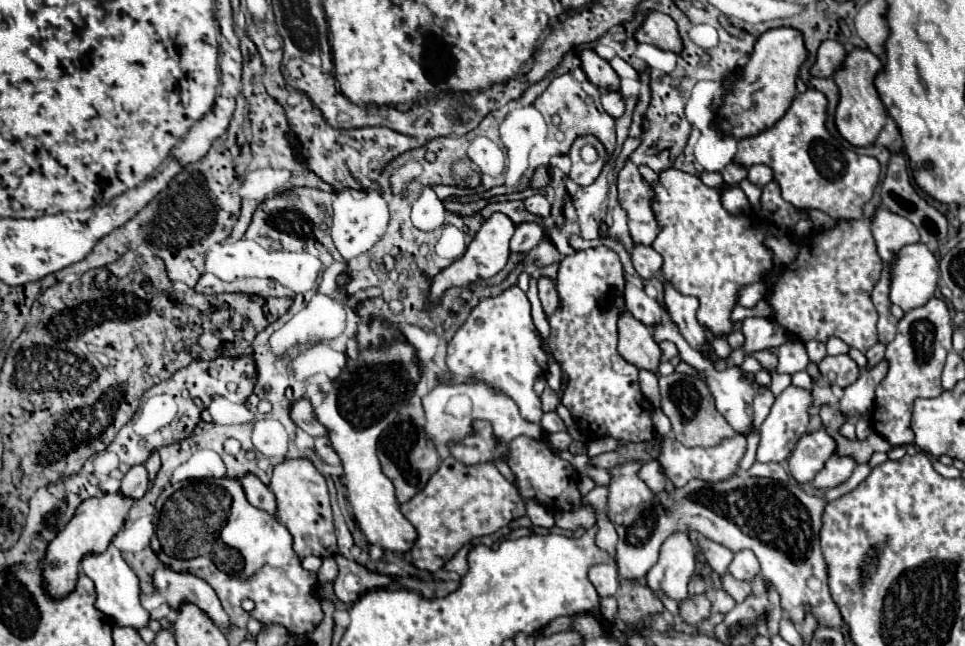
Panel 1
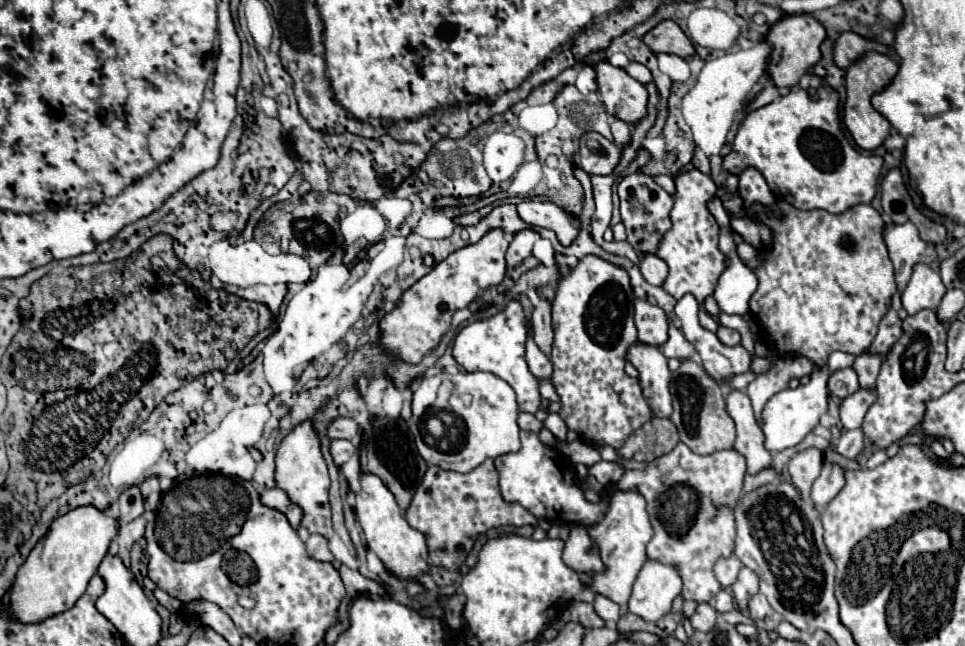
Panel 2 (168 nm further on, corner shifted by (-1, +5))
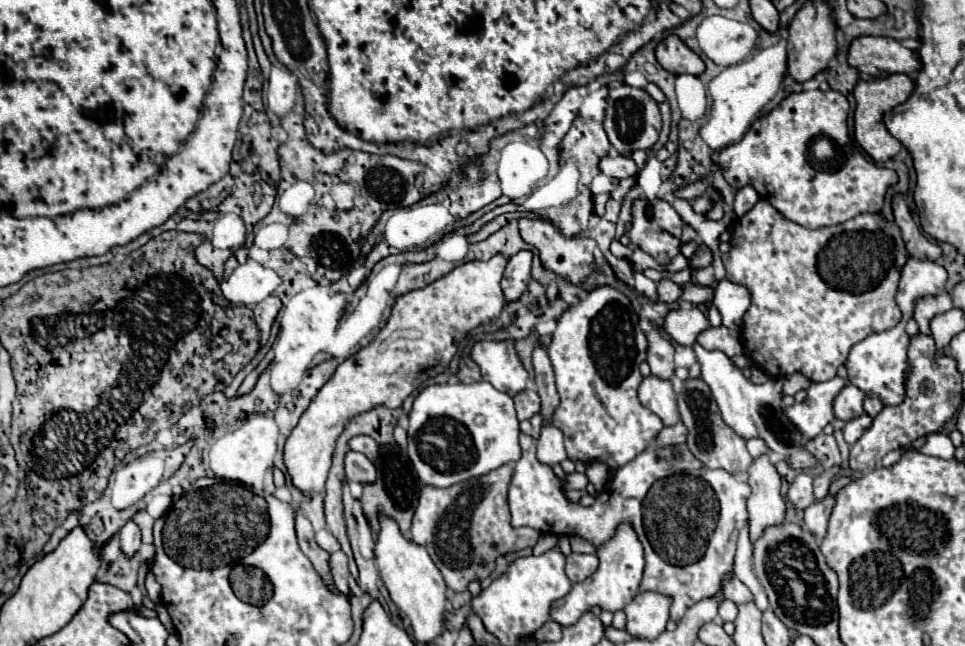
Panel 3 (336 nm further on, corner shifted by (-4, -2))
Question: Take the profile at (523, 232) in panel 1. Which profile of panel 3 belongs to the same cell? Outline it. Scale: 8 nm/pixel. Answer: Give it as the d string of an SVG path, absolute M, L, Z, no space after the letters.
M527 249L509 257L509 263L505 267L505 275L501 281L501 287L503 287L507 301L519 299L521 293L525 291L525 287L531 279L531 259L533 259L533 253Z

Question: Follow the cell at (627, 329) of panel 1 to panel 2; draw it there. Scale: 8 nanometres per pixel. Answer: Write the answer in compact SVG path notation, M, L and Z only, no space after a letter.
M634 344L626 356L638 370L638 382L642 394L650 404L654 416L668 418L672 414L672 396L670 396L670 370L668 360L656 346Z

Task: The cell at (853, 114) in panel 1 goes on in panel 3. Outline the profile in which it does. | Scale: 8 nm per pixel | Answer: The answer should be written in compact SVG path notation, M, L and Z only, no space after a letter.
M893 73L887 77L875 77L869 81L859 81L853 89L857 107L855 107L855 139L857 143L875 159L875 161L887 161L893 155L899 153L901 143L885 129L883 125L883 115L891 111L895 105L903 103L913 91L913 81L909 75L903 73Z

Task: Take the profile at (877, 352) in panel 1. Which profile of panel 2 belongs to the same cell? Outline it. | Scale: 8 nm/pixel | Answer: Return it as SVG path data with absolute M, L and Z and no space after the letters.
M860 354L856 356L856 362L854 362L854 370L858 374L858 380L860 380L860 388L868 388L868 390L874 390L874 384L876 384L876 378L878 378L878 372L880 372L880 364L882 364L882 358L878 354Z

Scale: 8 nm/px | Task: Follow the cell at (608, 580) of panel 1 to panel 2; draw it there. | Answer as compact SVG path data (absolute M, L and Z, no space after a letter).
M574 526L570 530L570 538L566 540L562 560L566 562L566 566L570 566L578 574L582 574L582 572L594 574L594 572L604 570L600 556L596 552L592 552L592 540L584 526Z

